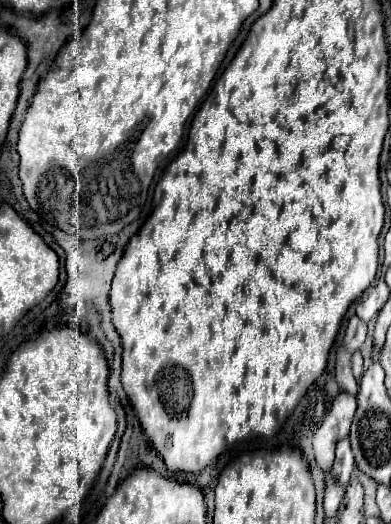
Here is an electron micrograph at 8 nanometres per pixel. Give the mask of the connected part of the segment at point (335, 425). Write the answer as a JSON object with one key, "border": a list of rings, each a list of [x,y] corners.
{"border":[[[340,392],[332,404],[332,410],[328,412],[322,426],[316,430],[312,440],[316,464],[320,470],[328,472],[332,468],[336,444],[350,434],[354,412],[356,412],[356,396],[348,392]]]}

